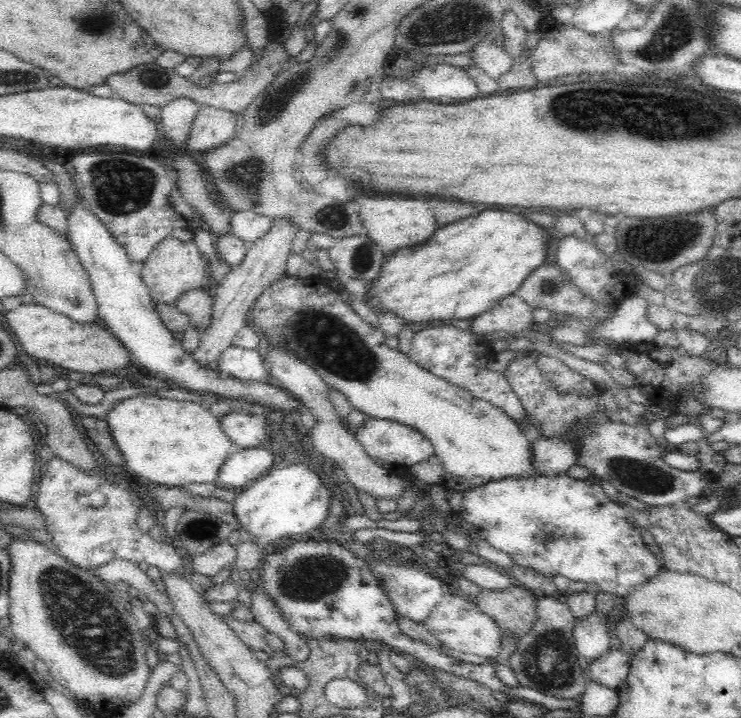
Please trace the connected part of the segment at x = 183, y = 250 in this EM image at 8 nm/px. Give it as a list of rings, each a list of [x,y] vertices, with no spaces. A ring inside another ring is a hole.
[[[166,236],[154,246],[148,258],[137,266],[144,284],[149,288],[149,293],[156,303],[162,302],[170,305],[183,292],[206,287],[204,278],[206,278],[207,261],[199,249],[198,242],[199,238],[182,242],[173,236]]]

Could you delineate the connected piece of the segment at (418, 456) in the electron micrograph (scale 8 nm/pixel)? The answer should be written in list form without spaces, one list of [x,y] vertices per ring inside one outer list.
[[[366,417],[364,424],[355,430],[354,436],[364,447],[368,456],[386,469],[412,466],[435,455],[434,445],[430,440],[410,426],[399,424],[399,422]]]

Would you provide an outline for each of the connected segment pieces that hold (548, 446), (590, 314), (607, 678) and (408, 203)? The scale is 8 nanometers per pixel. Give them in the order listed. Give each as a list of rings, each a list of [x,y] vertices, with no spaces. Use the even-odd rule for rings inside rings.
[[[564,438],[531,440],[530,465],[538,475],[558,475],[574,464],[578,452],[576,441]]]
[[[548,264],[548,266],[540,265],[538,268],[534,268],[524,278],[524,282],[518,286],[518,290],[514,294],[518,295],[532,308],[545,308],[557,316],[565,314],[575,314],[576,316],[585,316],[586,318],[606,318],[606,316],[611,318],[614,316],[614,312],[602,310],[595,302],[582,295],[580,289],[576,289],[574,283],[568,282],[566,273],[560,271],[558,265],[554,264]]]
[[[611,648],[596,660],[590,661],[585,674],[589,680],[595,680],[608,688],[616,689],[628,676],[631,657],[621,648]]]
[[[358,195],[352,200],[356,201],[360,207],[359,215],[366,229],[365,234],[370,237],[370,240],[380,244],[385,254],[394,252],[398,248],[424,242],[438,228],[438,221],[424,200],[368,195]]]

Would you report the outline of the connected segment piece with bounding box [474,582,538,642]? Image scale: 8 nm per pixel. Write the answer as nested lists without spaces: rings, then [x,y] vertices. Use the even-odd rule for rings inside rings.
[[[513,582],[504,590],[482,590],[474,602],[478,609],[494,619],[504,637],[512,636],[518,642],[535,624],[537,597],[532,590]]]

